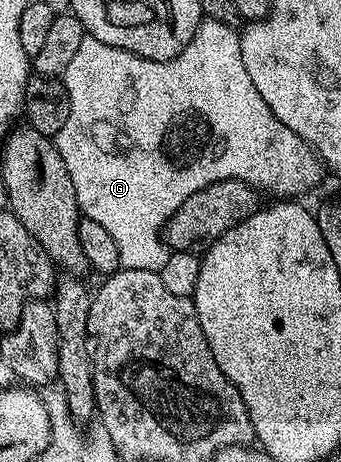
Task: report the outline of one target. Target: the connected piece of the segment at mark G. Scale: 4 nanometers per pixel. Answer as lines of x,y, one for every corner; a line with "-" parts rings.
206,18
184,52
167,62
153,62
86,36
68,64
64,75
68,94
110,94
110,106
90,106
90,116
112,116
142,148
154,146
154,158
138,158
138,154
134,154
134,158
64,160
64,168
68,168
68,176
72,176
72,188
76,188
79,211
108,228
112,240
116,240
116,252
120,252
123,270
157,272
162,269
168,253
164,241
166,221
192,192
200,192
200,188
208,188
208,184
240,180
263,195
275,194
273,197
278,200
294,200
299,197
297,194
312,189
324,175
322,159
313,148
296,136
292,128
282,124
272,108
264,104
260,92
256,92
256,84
248,77
240,56
238,35
235,27

